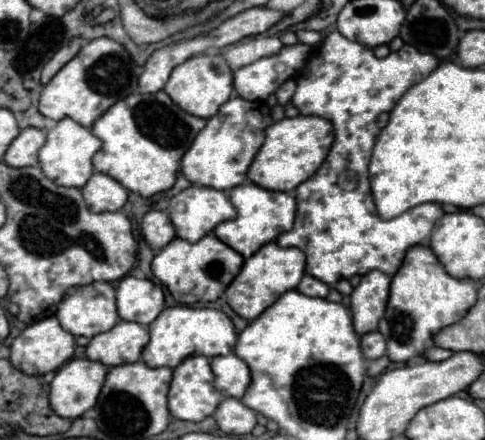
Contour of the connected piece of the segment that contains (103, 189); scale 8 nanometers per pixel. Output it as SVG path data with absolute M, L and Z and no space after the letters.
M94 172L82 188L82 196L92 212L114 212L122 210L126 204L128 190L120 186L120 182L116 182L112 176Z

